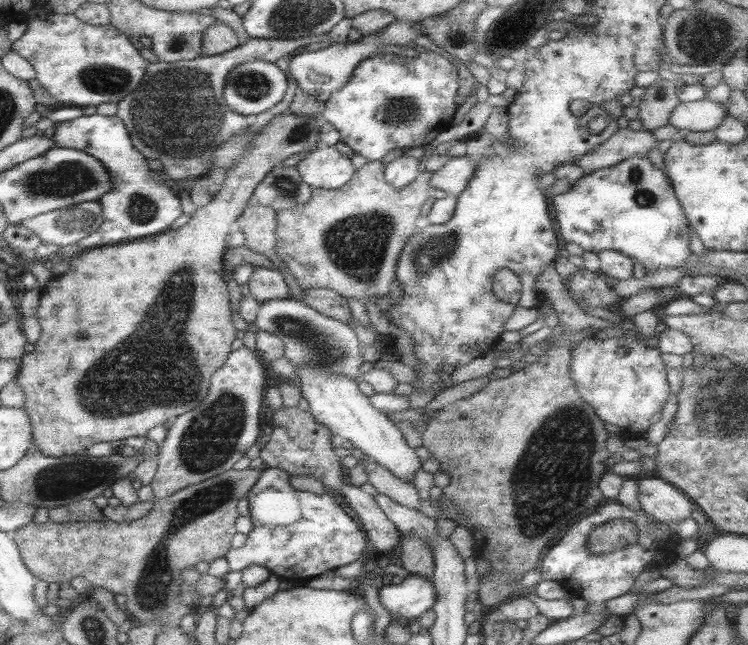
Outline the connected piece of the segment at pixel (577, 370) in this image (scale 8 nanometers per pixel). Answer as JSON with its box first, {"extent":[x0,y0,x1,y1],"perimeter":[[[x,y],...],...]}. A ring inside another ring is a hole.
{"extent":[570,335,671,432],"perimeter":[[[630,335],[613,338],[586,338],[575,344],[570,365],[571,379],[580,396],[595,410],[610,430],[646,432],[661,420],[671,390],[666,379],[668,368],[657,348],[644,345]],[[627,346],[628,353],[618,355],[618,348]]]}

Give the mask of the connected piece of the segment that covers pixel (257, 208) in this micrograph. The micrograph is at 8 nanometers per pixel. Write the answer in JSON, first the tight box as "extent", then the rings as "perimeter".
{"extent":[236,197,276,256],"perimeter":[[[253,197],[240,214],[236,227],[244,233],[244,246],[256,254],[268,256],[276,244],[276,211],[260,206]]]}

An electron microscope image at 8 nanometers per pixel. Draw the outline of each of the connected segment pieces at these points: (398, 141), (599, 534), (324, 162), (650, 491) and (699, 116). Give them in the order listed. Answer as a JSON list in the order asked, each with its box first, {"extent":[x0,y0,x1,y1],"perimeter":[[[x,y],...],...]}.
[{"extent":[320,51,460,162],"perimeter":[[[426,51],[408,59],[394,53],[369,56],[354,67],[352,78],[344,86],[324,101],[320,118],[338,130],[340,142],[344,142],[354,153],[364,156],[366,160],[376,162],[382,160],[391,150],[424,147],[441,131],[458,121],[460,110],[454,100],[459,86],[457,66],[438,52]]]},{"extent":[587,518,636,556],"perimeter":[[[619,518],[599,526],[588,535],[587,545],[590,554],[602,556],[610,551],[622,548],[625,544],[634,543],[636,529],[633,522]]]},{"extent":[293,145,355,190],"perimeter":[[[334,145],[312,149],[293,167],[308,186],[326,190],[344,186],[355,171],[350,158],[342,155]]]},{"extent":[638,477,694,527],"perimeter":[[[660,477],[638,481],[638,502],[641,510],[653,520],[674,527],[692,516],[694,506],[687,495]]]},{"extent":[670,98,728,132],"perimeter":[[[708,98],[683,102],[672,111],[670,126],[690,132],[712,132],[726,120],[728,110],[722,103]]]}]

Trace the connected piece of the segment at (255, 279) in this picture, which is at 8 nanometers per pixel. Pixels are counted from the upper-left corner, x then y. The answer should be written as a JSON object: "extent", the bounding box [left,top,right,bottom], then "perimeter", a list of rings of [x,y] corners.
{"extent":[247,266,291,303],"perimeter":[[[255,266],[247,284],[249,293],[259,303],[291,298],[286,278],[274,269]]]}

